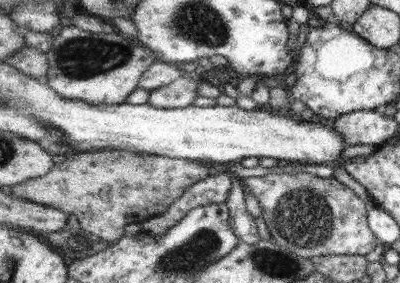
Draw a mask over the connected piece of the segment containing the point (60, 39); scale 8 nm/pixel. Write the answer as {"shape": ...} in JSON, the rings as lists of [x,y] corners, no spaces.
{"shape":[[[63,26],[54,37],[53,48],[47,51],[50,62],[49,73],[45,82],[62,98],[73,101],[84,101],[93,105],[123,105],[134,90],[140,88],[141,77],[149,66],[159,60],[157,54],[137,38],[130,38],[117,33],[95,33],[81,30],[77,26]]]}

